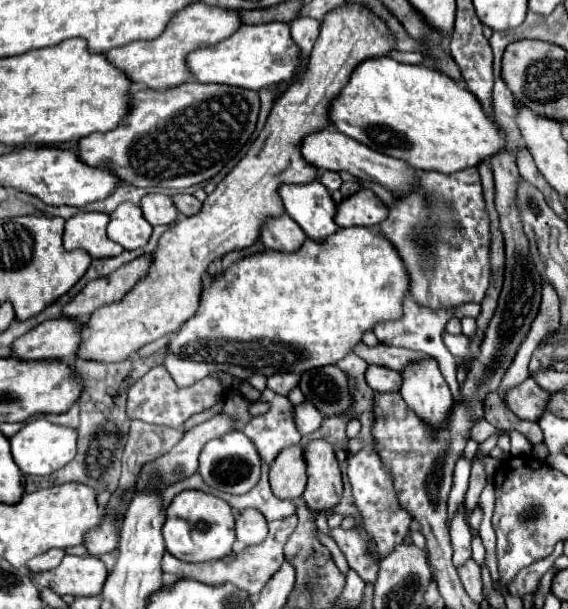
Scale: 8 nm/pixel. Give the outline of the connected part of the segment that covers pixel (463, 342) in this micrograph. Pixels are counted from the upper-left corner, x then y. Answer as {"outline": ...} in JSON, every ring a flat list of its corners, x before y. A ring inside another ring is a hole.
{"outline":[[443,333,443,341,445,341,447,349,453,351,453,355,457,359,467,359,469,357,469,343,467,343,467,337,465,335,449,335,449,333]]}

